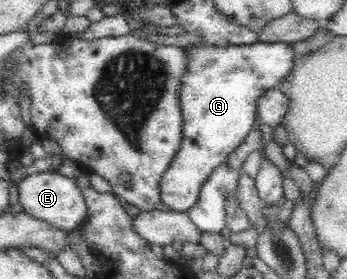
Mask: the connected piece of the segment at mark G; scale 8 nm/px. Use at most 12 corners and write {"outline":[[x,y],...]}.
{"outline":[[291,44],[185,49],[183,137],[160,183],[186,212],[258,125]]}

